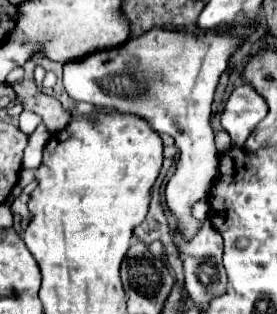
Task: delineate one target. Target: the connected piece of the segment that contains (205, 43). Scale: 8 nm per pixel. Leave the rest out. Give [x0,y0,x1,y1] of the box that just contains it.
[64,19,256,235]

